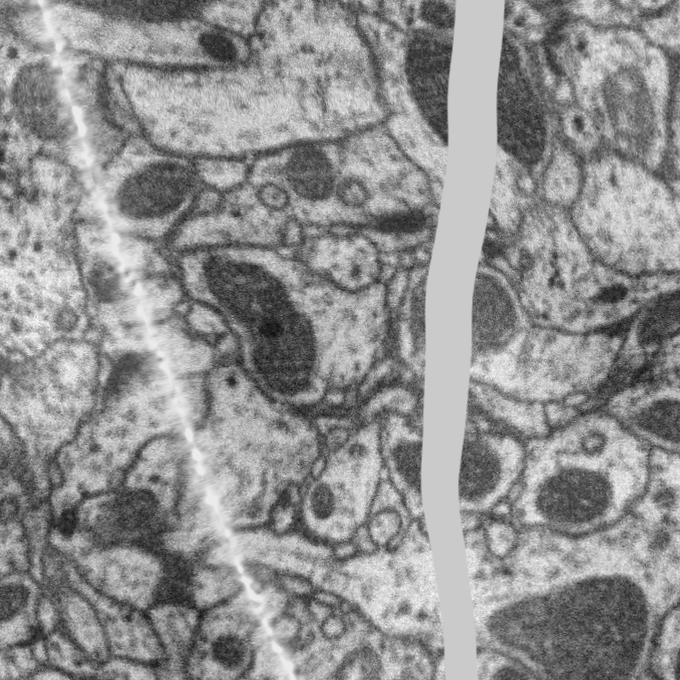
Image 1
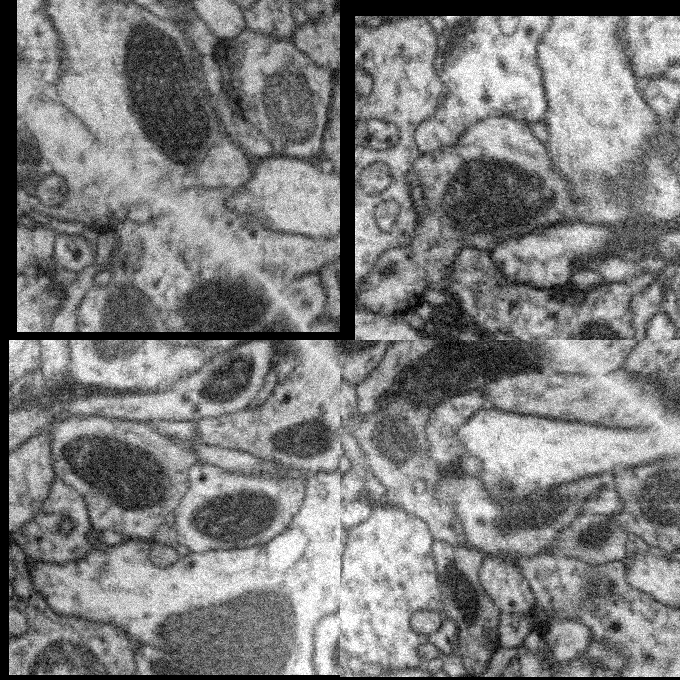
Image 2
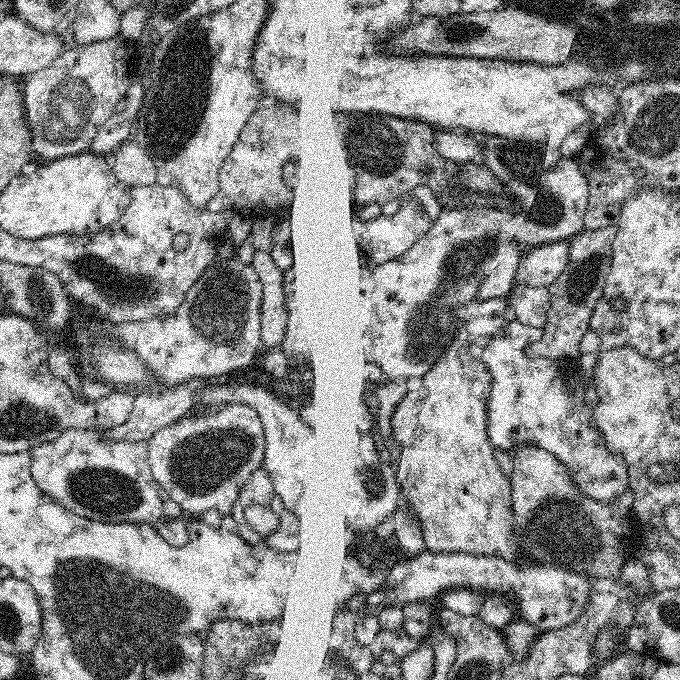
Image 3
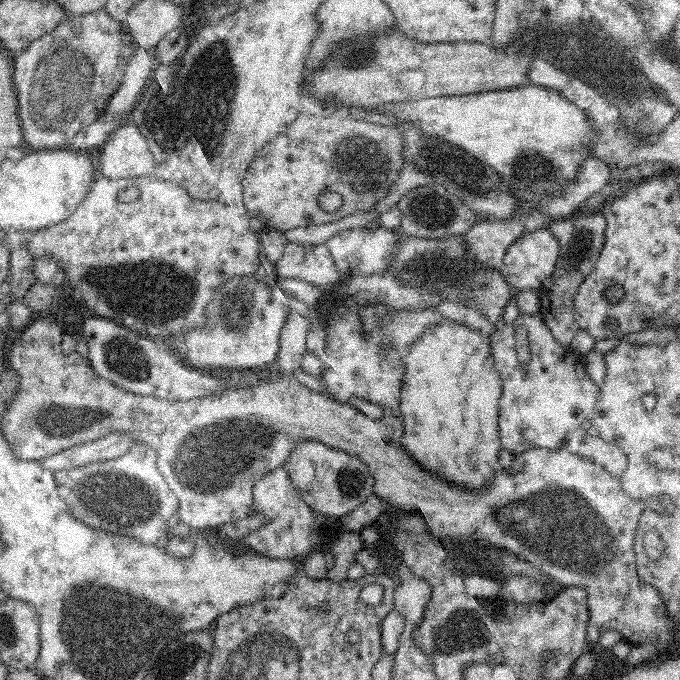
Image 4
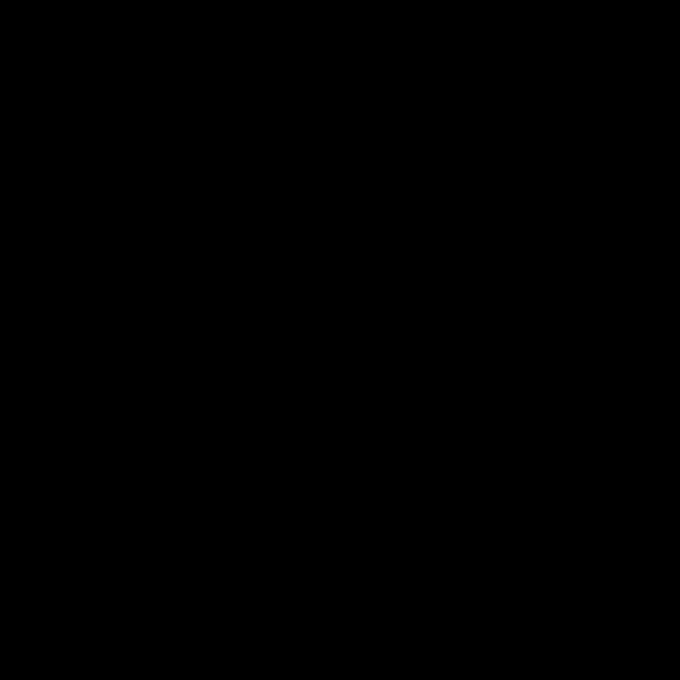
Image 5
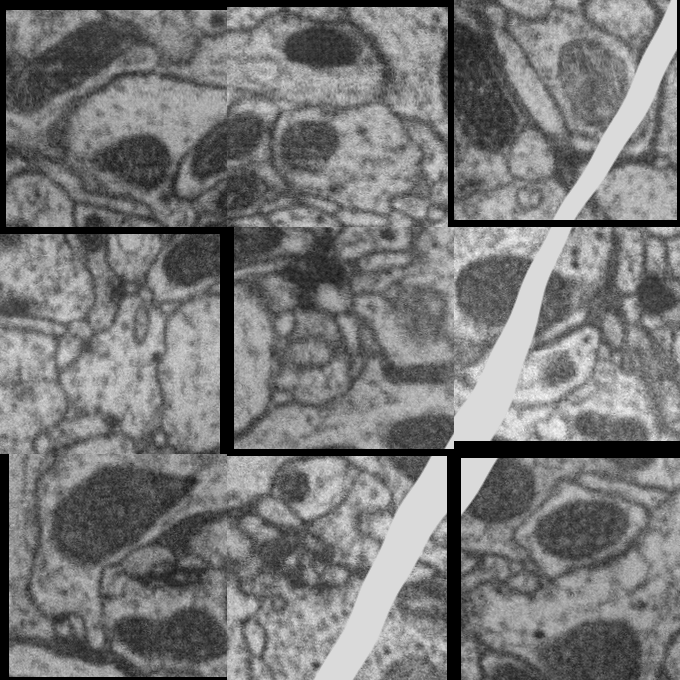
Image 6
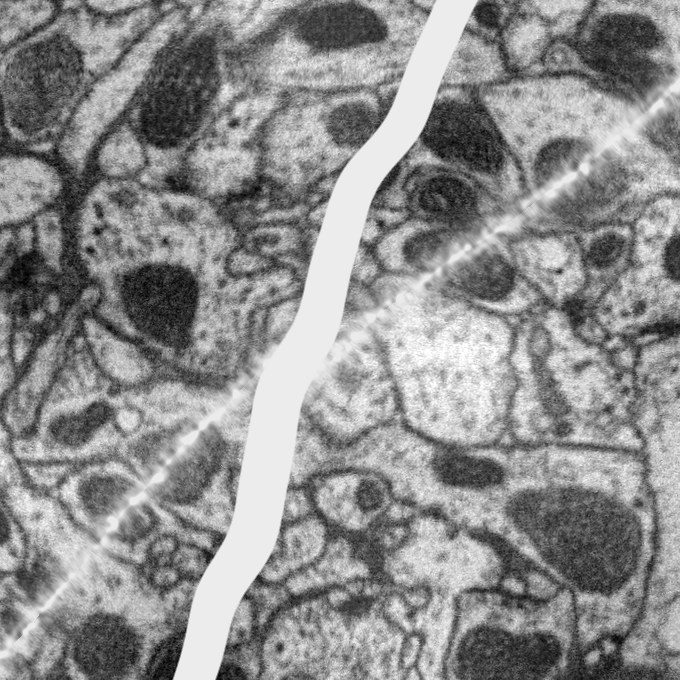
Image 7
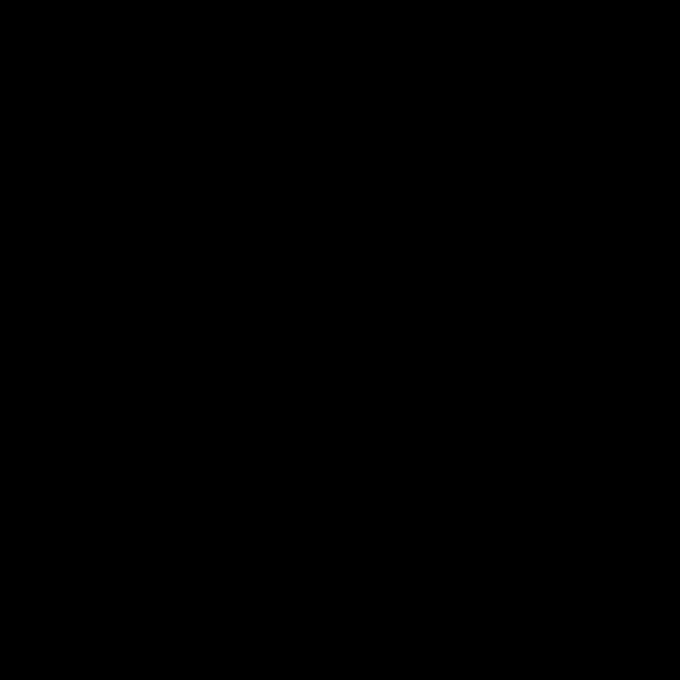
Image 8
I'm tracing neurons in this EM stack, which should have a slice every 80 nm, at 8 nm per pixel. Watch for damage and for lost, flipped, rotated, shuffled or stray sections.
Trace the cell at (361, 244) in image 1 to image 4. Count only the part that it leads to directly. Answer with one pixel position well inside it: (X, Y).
(356, 252)

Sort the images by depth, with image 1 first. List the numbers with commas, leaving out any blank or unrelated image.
1, 3, 2, 4, 6, 7

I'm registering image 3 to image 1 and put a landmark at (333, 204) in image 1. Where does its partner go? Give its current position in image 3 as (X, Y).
(365, 185)

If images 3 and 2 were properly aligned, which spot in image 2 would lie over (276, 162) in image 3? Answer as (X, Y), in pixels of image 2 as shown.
(74, 176)

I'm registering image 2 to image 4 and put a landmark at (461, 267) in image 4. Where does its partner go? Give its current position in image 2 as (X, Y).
(574, 592)

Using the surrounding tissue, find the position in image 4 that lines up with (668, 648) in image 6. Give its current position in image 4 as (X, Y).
(36, 616)

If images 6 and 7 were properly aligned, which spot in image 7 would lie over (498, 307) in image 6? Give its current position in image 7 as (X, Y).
(151, 315)

